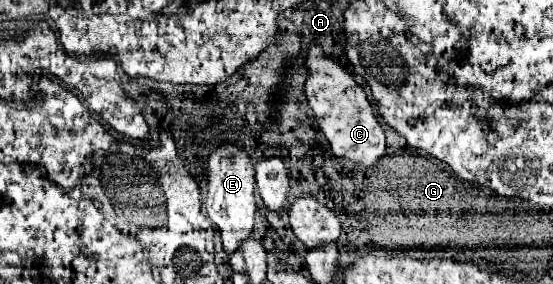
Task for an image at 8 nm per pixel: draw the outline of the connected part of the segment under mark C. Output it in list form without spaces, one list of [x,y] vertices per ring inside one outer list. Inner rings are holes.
[[[312,45],[306,57],[308,79],[306,79],[306,97],[314,111],[314,119],[336,157],[348,159],[356,165],[372,167],[386,151],[386,137],[384,129],[380,127],[372,103],[366,99],[364,89],[354,81],[352,73],[346,71],[336,61],[328,59],[318,45]]]

